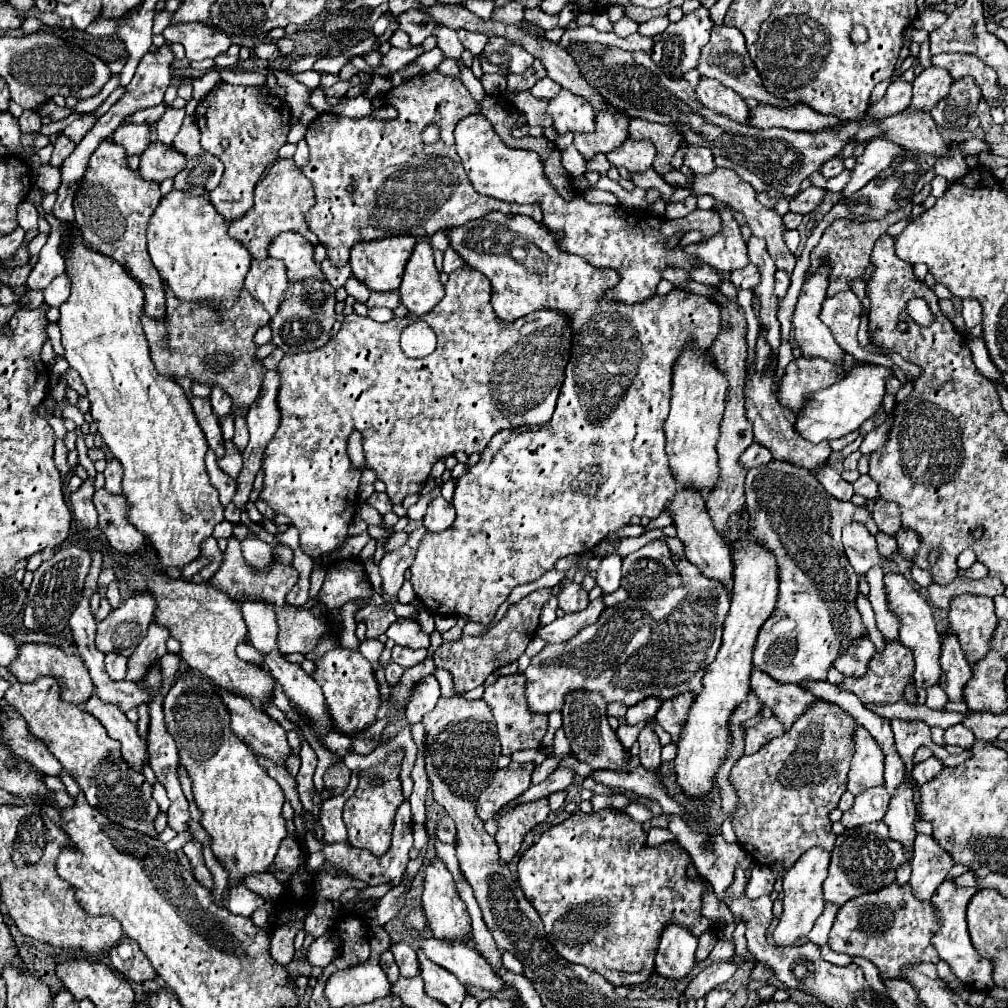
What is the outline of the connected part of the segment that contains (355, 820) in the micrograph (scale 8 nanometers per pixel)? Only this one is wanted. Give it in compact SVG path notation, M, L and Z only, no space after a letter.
M392 753L386 763L374 769L366 769L360 773L360 783L356 793L346 801L344 805L344 823L348 829L348 841L352 847L368 849L374 855L384 855L390 847L390 835L392 835L392 817L398 809L398 805L404 801L402 795L402 783L398 779L402 753Z

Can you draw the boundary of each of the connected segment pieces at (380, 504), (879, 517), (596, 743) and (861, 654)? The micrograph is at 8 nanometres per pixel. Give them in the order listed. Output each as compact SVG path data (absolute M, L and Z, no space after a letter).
M372 493L364 503L368 503L370 507L374 507L380 515L386 515L386 513L392 511L392 503L390 503L390 499L388 499L386 493Z
M878 497L878 501L874 501L872 505L872 517L878 529L886 535L894 535L900 529L900 511L896 503L890 503Z
M574 691L566 695L566 703L562 709L564 717L564 733L572 745L572 753L578 761L588 763L592 769L610 769L618 773L628 773L630 751L620 743L616 731L608 725L606 717L606 701L598 693L590 691Z
M870 637L866 639L856 639L854 643L850 643L848 649L842 651L842 655L834 661L834 667L844 673L844 675L852 675L852 677L860 677L866 673L866 665L870 661L870 655L874 655L876 647L870 641Z

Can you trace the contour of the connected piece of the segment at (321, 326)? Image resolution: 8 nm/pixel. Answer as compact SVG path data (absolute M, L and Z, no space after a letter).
M306 279L302 283L290 283L288 293L276 317L270 319L270 325L274 331L272 341L284 353L302 353L302 351L314 351L318 347L324 347L330 341L332 325L336 323L334 307L336 307L336 295L330 281Z

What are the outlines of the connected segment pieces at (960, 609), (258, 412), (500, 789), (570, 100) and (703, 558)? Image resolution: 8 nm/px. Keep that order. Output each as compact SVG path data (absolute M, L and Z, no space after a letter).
M962 595L950 601L948 633L958 637L968 663L978 663L990 653L996 627L998 617L990 597Z
M272 369L272 371L268 371L264 375L260 395L252 403L252 407L248 409L246 421L248 421L248 429L250 429L250 443L248 443L248 447L242 453L244 455L244 469L240 471L240 477L238 477L238 493L232 499L238 509L246 509L246 503L248 503L248 497L250 497L250 491L252 491L252 483L254 483L256 471L260 469L260 463L262 463L264 449L266 449L268 441L272 439L272 435L276 433L278 423L280 423L280 411L278 411L278 369Z
M528 761L524 765L510 763L506 769L498 769L494 779L490 781L488 789L480 795L476 807L478 817L488 821L492 819L508 801L518 797L522 791L530 787L530 775L534 771L534 763Z
M562 89L550 103L548 113L554 119L556 131L562 133L594 133L594 109L578 95Z
M678 491L676 497L672 499L672 503L668 505L668 511L672 511L674 515L674 525L678 529L678 539L686 545L686 557L690 563L694 563L706 577L720 581L728 595L730 591L734 591L732 583L734 583L734 569L732 569L732 551L726 545L726 541L722 541L722 535L714 529L710 515L706 513L704 507L704 497L698 495L696 491Z

